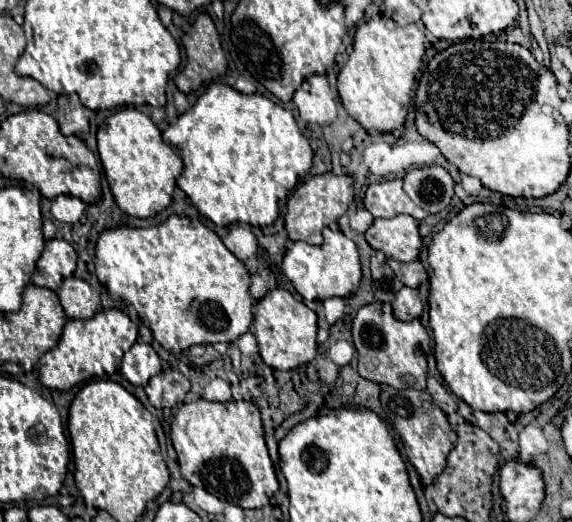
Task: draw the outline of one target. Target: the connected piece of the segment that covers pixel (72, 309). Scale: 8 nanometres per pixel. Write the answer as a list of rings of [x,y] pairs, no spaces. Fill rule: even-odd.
[[[65,278],[61,288],[59,288],[59,300],[61,306],[67,314],[67,318],[77,320],[77,318],[91,318],[97,312],[99,306],[99,294],[81,278]]]

